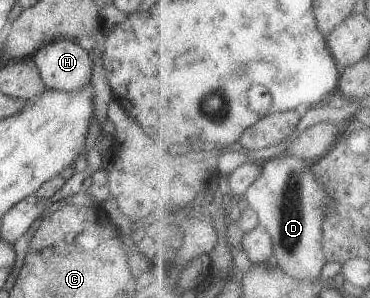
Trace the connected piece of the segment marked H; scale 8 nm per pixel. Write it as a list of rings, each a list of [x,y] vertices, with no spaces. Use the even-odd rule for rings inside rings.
[[[69,39],[55,40],[30,58],[46,89],[71,93],[89,85],[93,69],[90,47]]]

